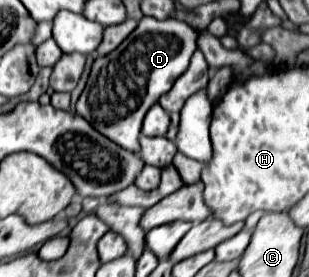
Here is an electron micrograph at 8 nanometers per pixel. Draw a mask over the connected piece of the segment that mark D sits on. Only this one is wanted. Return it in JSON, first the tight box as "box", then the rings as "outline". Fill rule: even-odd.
{"box":[75,17,197,151],"outline":[[[143,17],[129,37],[111,53],[93,61],[87,85],[77,99],[75,111],[85,117],[99,133],[129,151],[139,151],[139,133],[145,113],[175,79],[185,73],[189,59],[197,49],[197,31],[183,21]]]}

